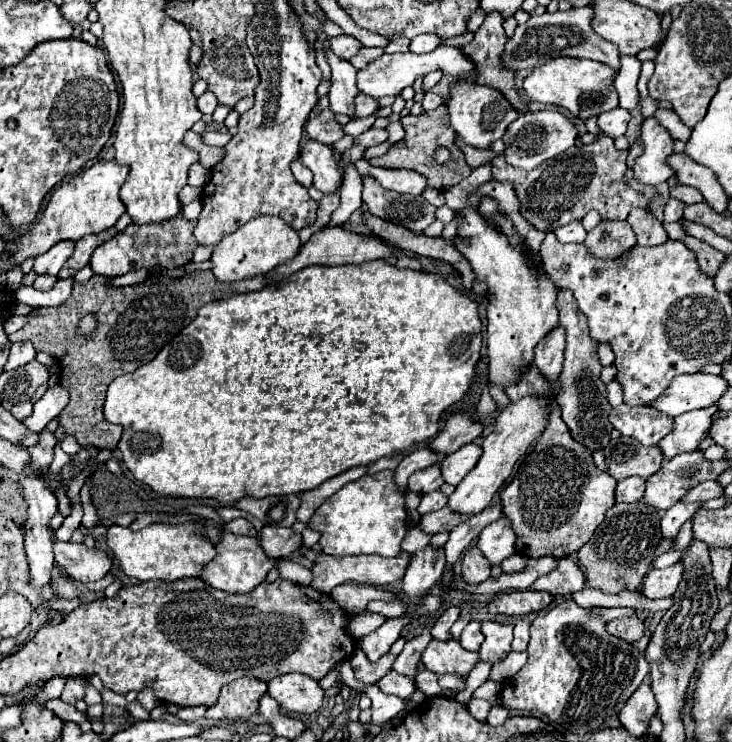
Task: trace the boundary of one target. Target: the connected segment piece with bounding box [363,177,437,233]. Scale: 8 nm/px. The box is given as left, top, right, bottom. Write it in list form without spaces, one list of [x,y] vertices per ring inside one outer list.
[[[363,177],[363,201],[369,213],[415,233],[423,233],[435,221],[437,207],[427,203],[421,195],[411,197],[387,191],[371,177]]]

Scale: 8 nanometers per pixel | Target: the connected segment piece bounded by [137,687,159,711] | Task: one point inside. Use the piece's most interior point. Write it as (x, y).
(146, 698)

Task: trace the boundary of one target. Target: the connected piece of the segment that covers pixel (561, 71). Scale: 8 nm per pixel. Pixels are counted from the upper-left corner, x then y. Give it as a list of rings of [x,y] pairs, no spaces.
[[[557,57],[549,63],[533,69],[525,81],[521,93],[527,101],[551,103],[569,109],[573,115],[587,119],[591,115],[599,115],[603,111],[617,107],[617,91],[613,89],[613,75],[615,71],[599,61],[589,59],[571,59],[571,57]]]

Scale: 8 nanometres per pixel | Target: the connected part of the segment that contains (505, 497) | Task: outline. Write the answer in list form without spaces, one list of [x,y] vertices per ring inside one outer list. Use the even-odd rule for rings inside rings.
[[[551,403],[545,431],[541,433],[533,451],[521,461],[513,481],[501,493],[503,515],[511,521],[511,529],[515,529],[515,535],[517,535],[517,549],[521,549],[517,553],[533,559],[545,557],[545,555],[561,559],[579,551],[591,539],[591,535],[603,521],[607,509],[615,505],[615,487],[617,487],[617,481],[607,471],[601,471],[593,463],[591,449],[573,441],[567,425],[561,419],[559,405]]]

